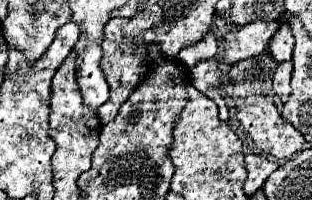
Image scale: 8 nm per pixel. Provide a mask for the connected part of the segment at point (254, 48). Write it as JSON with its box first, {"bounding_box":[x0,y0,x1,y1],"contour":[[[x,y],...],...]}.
{"bounding_box":[217,19,281,65],"contour":[[[257,19],[239,31],[227,31],[225,25],[217,27],[219,33],[223,33],[223,61],[233,65],[237,61],[243,61],[247,57],[255,57],[263,53],[271,41],[271,37],[277,33],[281,21],[269,21],[269,19]]]}

